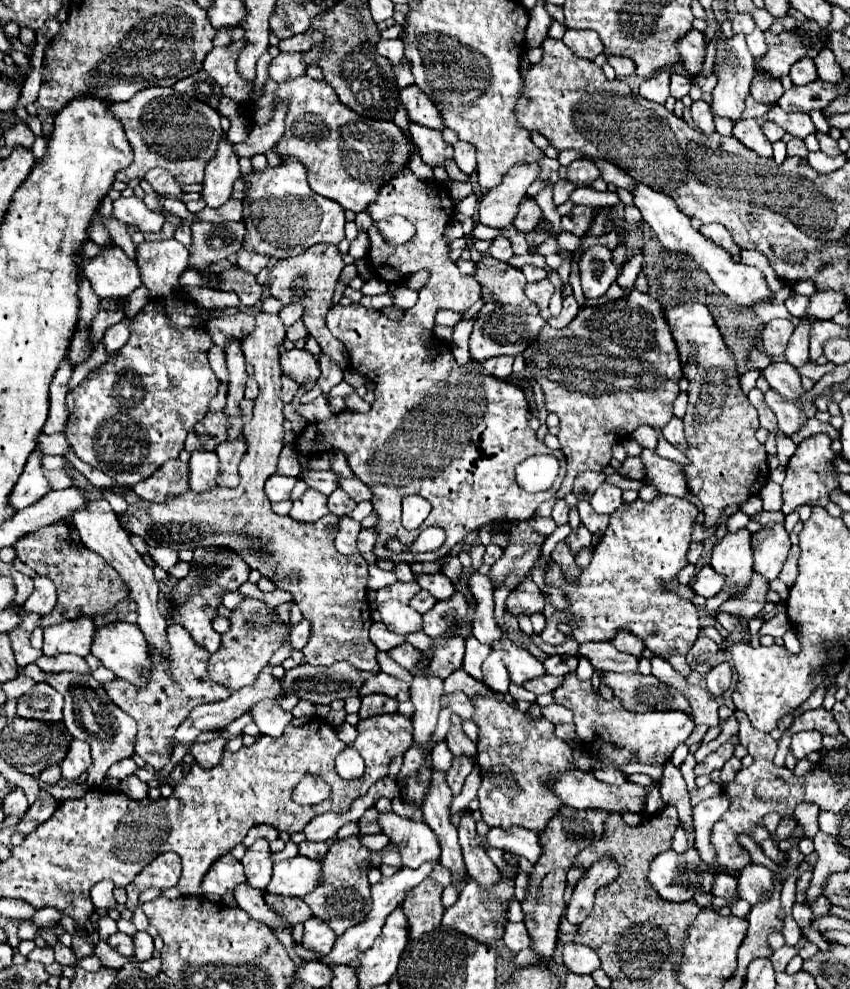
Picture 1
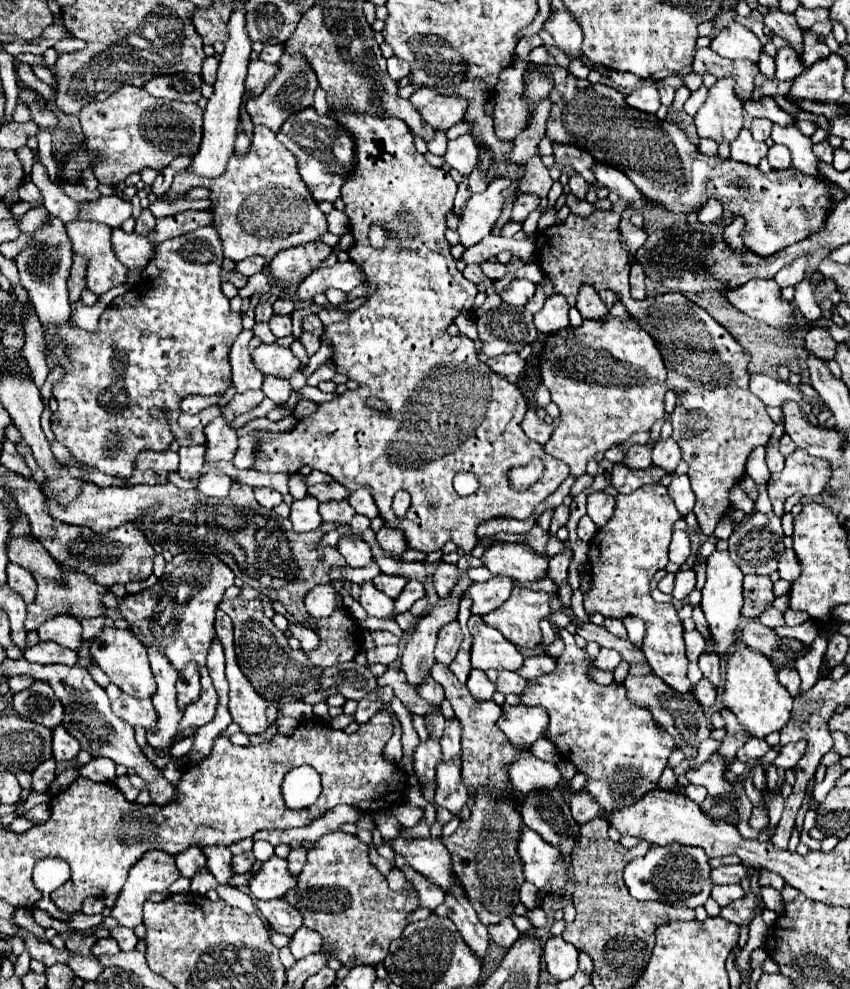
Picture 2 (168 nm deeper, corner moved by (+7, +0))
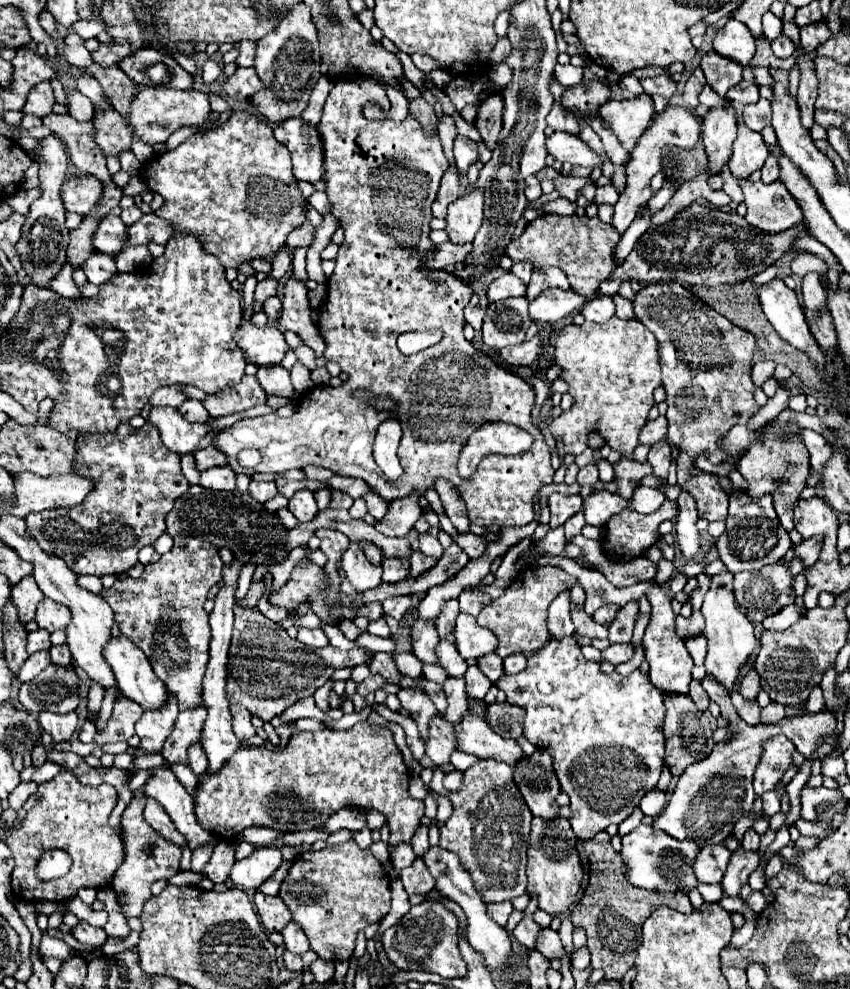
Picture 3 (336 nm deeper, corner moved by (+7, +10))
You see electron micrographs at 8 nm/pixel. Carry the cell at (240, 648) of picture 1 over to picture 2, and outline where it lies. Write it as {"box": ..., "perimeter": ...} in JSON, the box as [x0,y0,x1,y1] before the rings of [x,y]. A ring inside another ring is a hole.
{"box":[178,668,218,732],"perimeter":[[[202,668],[200,670],[200,696],[198,700],[194,700],[192,704],[186,706],[184,716],[178,724],[178,732],[184,732],[188,728],[200,728],[204,724],[208,724],[214,718],[216,712],[216,702],[218,702],[218,694],[212,686],[212,680],[208,676],[208,670]]]}

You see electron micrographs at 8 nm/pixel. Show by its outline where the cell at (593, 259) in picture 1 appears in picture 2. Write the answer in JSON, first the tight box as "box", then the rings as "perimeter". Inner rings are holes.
{"box":[576,286,608,322],"perimeter":[[[582,286],[580,294],[578,294],[578,304],[576,304],[578,312],[582,314],[584,320],[598,320],[604,322],[608,318],[608,308],[604,306],[604,302],[598,298],[598,292],[592,286]]]}

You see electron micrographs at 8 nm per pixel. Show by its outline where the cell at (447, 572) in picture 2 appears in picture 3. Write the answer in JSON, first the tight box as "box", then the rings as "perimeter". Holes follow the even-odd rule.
{"box":[420,534,444,560],"perimeter":[[[422,534],[422,536],[420,536],[420,550],[422,550],[422,554],[432,556],[434,560],[438,560],[438,558],[442,556],[442,552],[444,552],[442,544],[438,542],[438,538],[432,538],[432,536],[428,536],[428,534]]]}

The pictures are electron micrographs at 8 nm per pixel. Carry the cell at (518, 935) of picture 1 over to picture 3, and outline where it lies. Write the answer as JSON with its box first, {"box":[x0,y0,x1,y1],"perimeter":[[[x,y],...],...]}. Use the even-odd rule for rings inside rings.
{"box":[488,900,512,928],"perimeter":[[[508,900],[498,902],[498,904],[488,904],[488,916],[502,928],[506,926],[510,912],[512,912],[512,902],[508,902]]]}

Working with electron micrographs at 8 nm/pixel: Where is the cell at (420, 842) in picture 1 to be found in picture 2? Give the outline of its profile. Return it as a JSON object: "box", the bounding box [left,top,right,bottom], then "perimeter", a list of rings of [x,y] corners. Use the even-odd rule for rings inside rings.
{"box":[388,834,456,894],"perimeter":[[[402,834],[388,842],[394,852],[402,854],[406,862],[418,870],[426,880],[436,884],[444,890],[444,894],[450,894],[452,886],[456,884],[452,862],[446,846],[442,846],[440,838],[426,838],[426,840],[404,840]]]}

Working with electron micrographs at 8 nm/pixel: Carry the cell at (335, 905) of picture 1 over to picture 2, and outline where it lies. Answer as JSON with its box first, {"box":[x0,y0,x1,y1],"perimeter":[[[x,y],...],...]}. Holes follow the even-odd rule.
{"box":[284,832,420,966],"perimeter":[[[332,832],[318,840],[318,846],[308,850],[308,860],[304,864],[304,870],[298,876],[298,882],[288,894],[284,896],[290,906],[294,906],[302,916],[306,928],[316,930],[322,936],[322,952],[326,952],[330,958],[338,958],[342,966],[370,966],[376,962],[382,962],[386,958],[386,950],[394,938],[398,938],[404,930],[404,918],[420,908],[418,896],[406,896],[396,894],[388,890],[386,878],[374,868],[370,862],[368,846],[360,842],[356,836],[346,832]]]}

